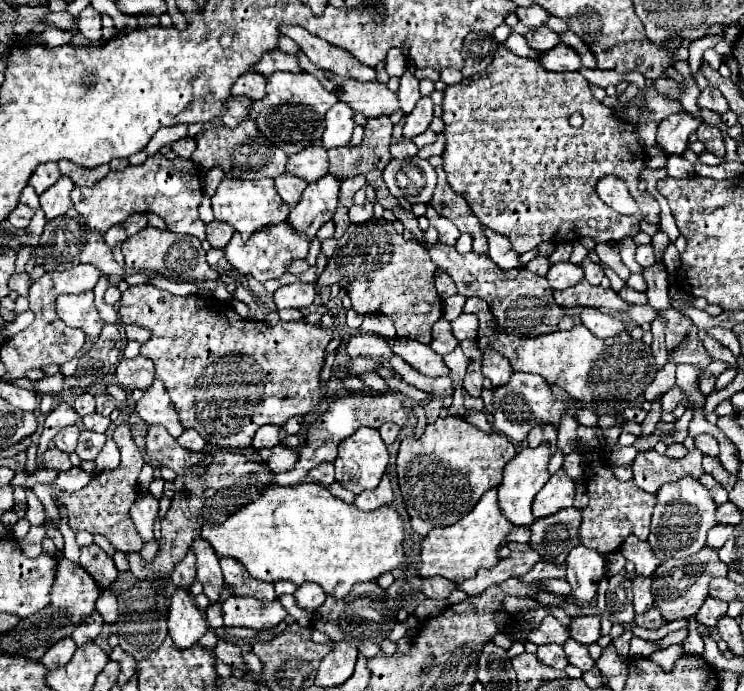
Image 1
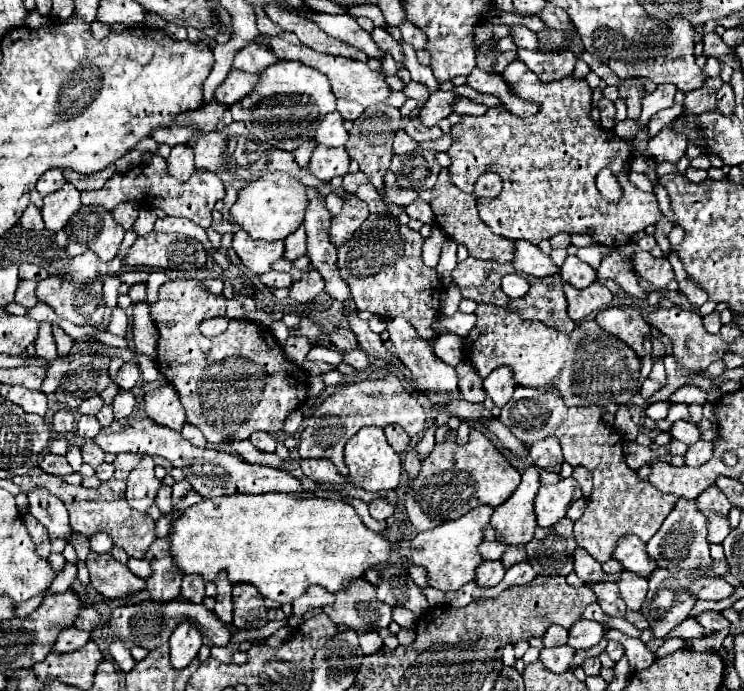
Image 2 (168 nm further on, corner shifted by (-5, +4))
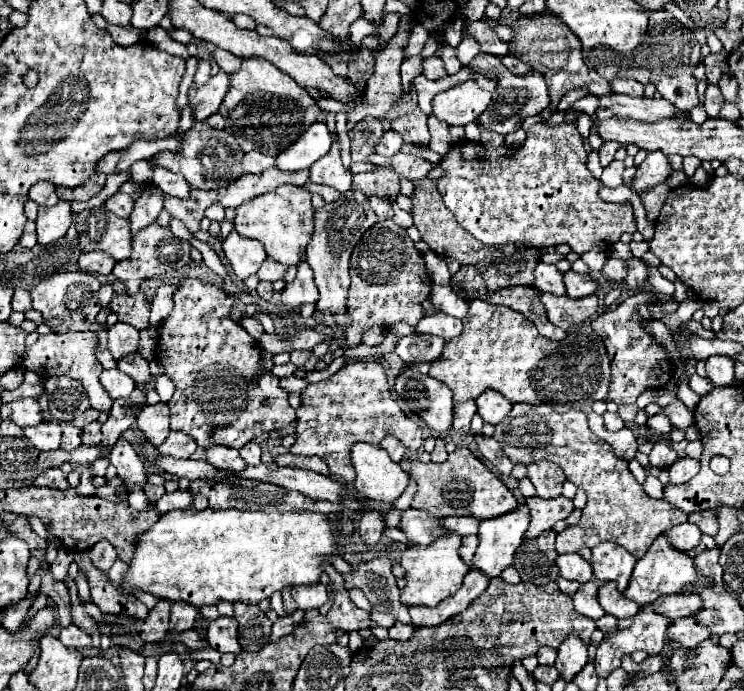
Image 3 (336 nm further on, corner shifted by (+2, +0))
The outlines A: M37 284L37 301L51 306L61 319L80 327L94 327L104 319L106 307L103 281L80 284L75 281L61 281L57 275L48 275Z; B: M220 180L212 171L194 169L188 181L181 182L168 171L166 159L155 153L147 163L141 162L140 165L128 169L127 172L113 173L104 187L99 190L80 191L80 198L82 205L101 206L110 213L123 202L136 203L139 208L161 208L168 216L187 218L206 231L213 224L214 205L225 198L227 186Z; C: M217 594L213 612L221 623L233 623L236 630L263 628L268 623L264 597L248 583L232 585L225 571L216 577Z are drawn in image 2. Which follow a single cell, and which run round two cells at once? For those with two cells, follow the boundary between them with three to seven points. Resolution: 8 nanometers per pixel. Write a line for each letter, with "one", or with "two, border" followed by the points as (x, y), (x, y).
A: one
B: one
C: two, border (232, 585), (232, 604), (232, 622)

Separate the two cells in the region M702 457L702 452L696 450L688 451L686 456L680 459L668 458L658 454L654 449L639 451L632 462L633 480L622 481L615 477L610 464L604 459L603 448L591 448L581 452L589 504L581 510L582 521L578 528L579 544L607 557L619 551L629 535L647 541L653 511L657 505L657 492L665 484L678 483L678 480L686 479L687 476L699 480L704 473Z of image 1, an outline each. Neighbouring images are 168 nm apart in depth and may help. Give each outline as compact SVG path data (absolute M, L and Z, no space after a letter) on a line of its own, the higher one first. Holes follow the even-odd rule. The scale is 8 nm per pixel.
M591 448L581 452L584 459L583 474L585 488L589 494L589 504L581 510L582 521L578 528L579 544L591 551L607 555L620 550L629 535L647 541L655 506L656 495L644 492L634 481L622 481L615 477L607 460L604 459L603 448Z
M654 449L639 451L632 462L633 481L644 492L656 495L665 484L678 483L687 476L699 480L704 473L702 457L696 450L680 459L668 458Z

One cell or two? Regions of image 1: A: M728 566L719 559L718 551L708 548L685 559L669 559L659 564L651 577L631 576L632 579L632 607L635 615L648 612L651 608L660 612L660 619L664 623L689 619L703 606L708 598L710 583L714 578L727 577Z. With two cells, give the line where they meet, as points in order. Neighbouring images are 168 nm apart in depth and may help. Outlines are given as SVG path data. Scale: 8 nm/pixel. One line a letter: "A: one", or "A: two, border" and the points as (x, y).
A: two, border (651, 577), (650, 592), (653, 596), (654, 606)

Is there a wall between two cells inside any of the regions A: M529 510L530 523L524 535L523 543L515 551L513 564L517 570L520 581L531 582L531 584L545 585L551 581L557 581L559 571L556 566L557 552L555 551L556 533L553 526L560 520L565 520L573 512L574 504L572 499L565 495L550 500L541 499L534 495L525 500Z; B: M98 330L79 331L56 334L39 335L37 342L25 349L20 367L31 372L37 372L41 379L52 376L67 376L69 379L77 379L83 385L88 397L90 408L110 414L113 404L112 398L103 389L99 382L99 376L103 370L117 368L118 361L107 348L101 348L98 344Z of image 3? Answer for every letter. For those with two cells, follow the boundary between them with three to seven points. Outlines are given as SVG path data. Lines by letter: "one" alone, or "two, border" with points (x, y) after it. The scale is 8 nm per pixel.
A: two, border (551, 529), (543, 531), (536, 538), (524, 539)
B: two, border (97, 343), (94, 345), (93, 354), (104, 369)

